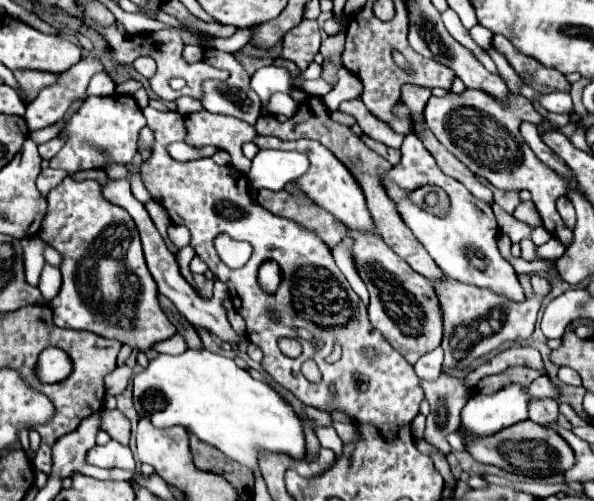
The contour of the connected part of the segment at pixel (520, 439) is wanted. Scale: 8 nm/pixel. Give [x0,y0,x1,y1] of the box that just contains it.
[466,419,574,477]

